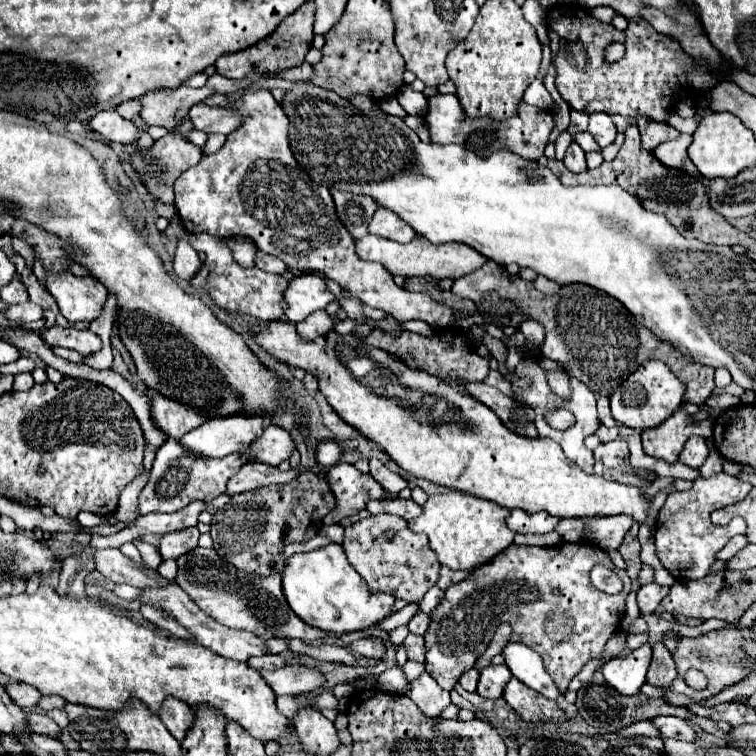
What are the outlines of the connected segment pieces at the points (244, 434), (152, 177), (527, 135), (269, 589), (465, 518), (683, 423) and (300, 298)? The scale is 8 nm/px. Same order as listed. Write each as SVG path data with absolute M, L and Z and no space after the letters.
M234 416L206 420L202 426L182 436L180 446L204 458L224 458L232 452L244 450L264 430L262 416Z
M168 132L166 136L162 136L160 140L156 140L150 150L140 150L140 148L136 148L134 154L130 156L130 164L132 164L134 170L138 172L140 182L148 188L148 192L150 192L156 200L160 200L160 202L164 202L164 204L174 204L172 186L174 186L176 178L178 178L184 170L188 170L190 166L198 164L200 156L202 156L202 148L194 146L194 144L192 144L190 140L186 140L180 132Z
M436 94L428 98L426 126L430 130L430 140L436 144L462 144L464 148L472 150L478 156L488 156L494 150L506 148L526 160L538 160L544 154L544 148L548 144L548 136L554 128L554 118L552 118L552 112L540 110L526 102L520 102L518 112L504 122L496 122L490 116L470 118L460 108L456 94Z
M196 548L192 552L182 554L178 560L178 576L176 584L186 590L186 594L196 602L196 606L212 616L216 622L250 630L262 638L300 638L300 640L318 640L328 636L322 630L316 630L302 622L290 606L286 606L286 598L282 594L280 574L254 578L254 574L246 574L244 570L234 570L214 548Z
M450 490L444 494L434 494L426 500L422 508L424 512L418 518L410 520L408 528L416 534L426 534L430 540L430 548L438 556L438 562L452 570L470 570L474 566L486 564L496 554L506 550L516 536L506 526L510 510L490 500L478 500L476 496L464 492Z
M680 408L664 424L644 430L642 432L642 446L648 456L662 458L666 462L676 462L678 454L682 452L684 442L694 434L710 440L712 438L712 424L710 426L702 426L702 422L696 424L692 414L688 414L684 408Z
M316 274L296 276L284 292L284 316L290 322L302 322L316 310L324 310L338 298L328 290L324 278Z

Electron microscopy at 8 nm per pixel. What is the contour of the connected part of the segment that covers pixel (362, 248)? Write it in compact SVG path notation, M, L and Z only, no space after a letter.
M420 234L414 236L412 242L408 244L400 244L394 240L386 240L380 236L364 236L360 240L356 240L356 254L366 260L366 262L380 262L392 276L432 276L436 280L442 278L460 278L470 274L472 270L478 270L484 266L486 258L482 254L478 254L474 248L460 244L460 242L450 242L450 244L432 244L430 240L422 238Z

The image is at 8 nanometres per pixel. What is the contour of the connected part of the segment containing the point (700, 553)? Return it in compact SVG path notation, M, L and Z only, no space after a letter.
M726 472L708 476L708 478L696 478L694 486L686 492L674 492L666 499L657 517L655 528L655 552L660 558L662 566L674 576L674 578L694 578L700 580L706 574L710 574L712 564L716 562L716 554L720 548L732 537L745 534L746 523L740 516L735 516L728 525L714 526L710 522L710 514L714 510L720 510L724 506L736 504L744 500L750 492L750 484L740 482L736 476L730 476Z

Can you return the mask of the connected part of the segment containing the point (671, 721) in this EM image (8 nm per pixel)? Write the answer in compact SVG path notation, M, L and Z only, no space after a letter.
M656 716L652 720L658 730L662 732L664 738L674 738L674 740L696 740L696 730L682 718L674 718L674 716Z

